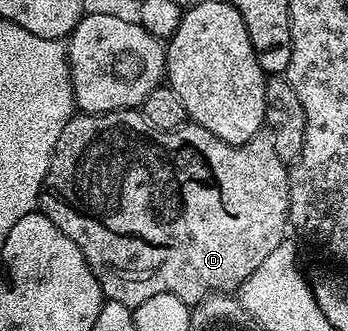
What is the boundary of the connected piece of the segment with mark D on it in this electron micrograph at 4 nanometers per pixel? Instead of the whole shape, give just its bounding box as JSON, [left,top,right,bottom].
[37,108,290,308]

